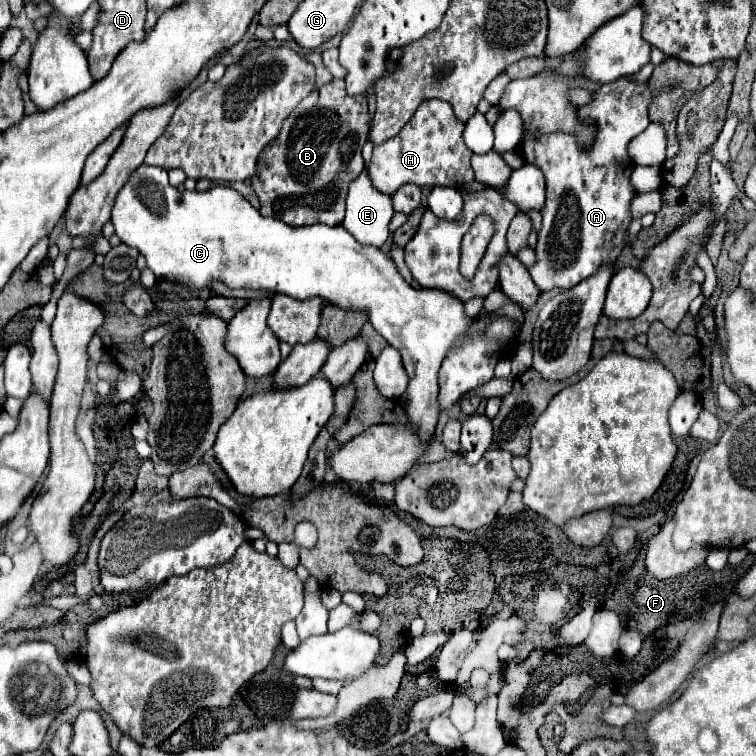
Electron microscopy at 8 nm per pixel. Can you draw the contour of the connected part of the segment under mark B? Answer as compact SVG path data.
M332 79L328 85L314 89L296 107L294 115L284 121L280 135L260 155L256 175L252 177L252 187L260 199L260 213L264 217L274 217L294 227L312 223L340 225L340 219L344 219L344 199L348 193L348 185L364 169L362 147L370 131L368 121L368 101L348 97L342 79Z

